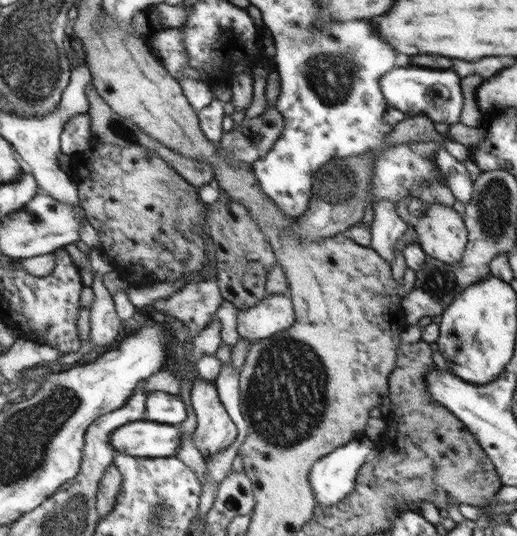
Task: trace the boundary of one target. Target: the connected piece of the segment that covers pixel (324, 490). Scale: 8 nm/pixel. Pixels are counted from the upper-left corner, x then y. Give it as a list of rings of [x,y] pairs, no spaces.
[[[365,438],[337,448],[311,468],[317,507],[331,506],[353,492],[359,469],[375,456],[373,441]]]

